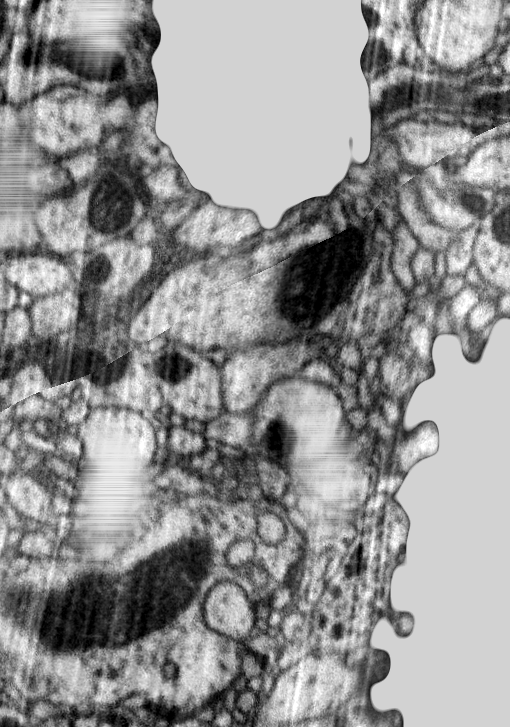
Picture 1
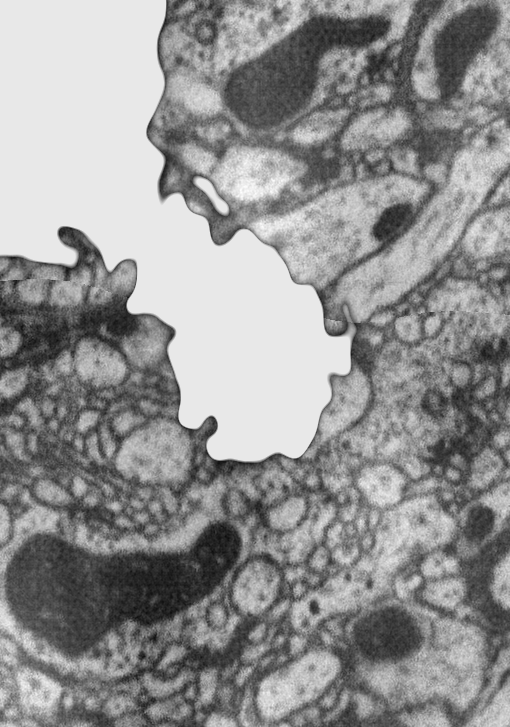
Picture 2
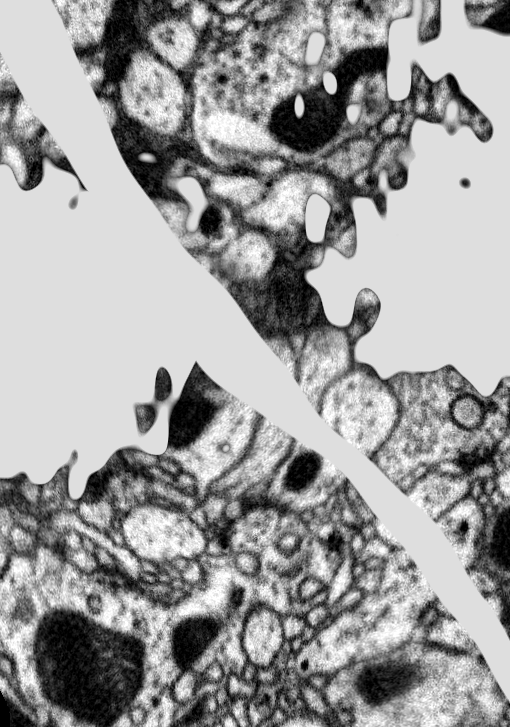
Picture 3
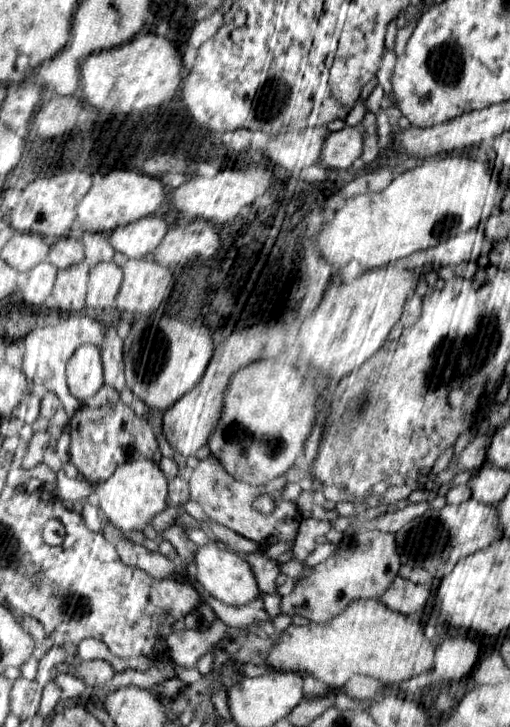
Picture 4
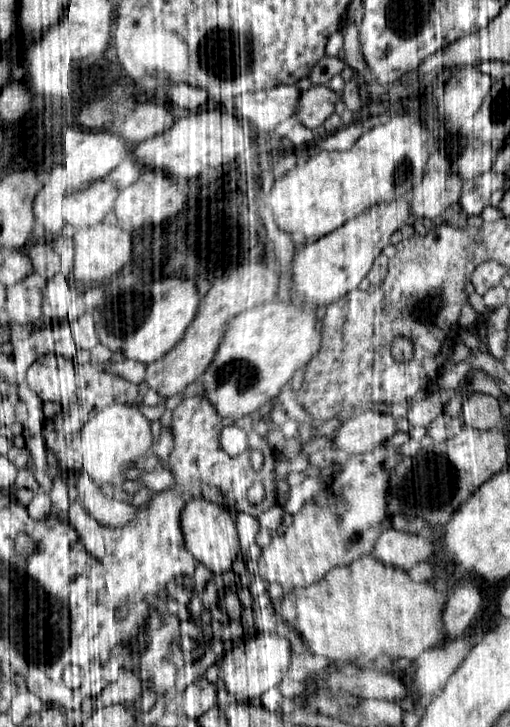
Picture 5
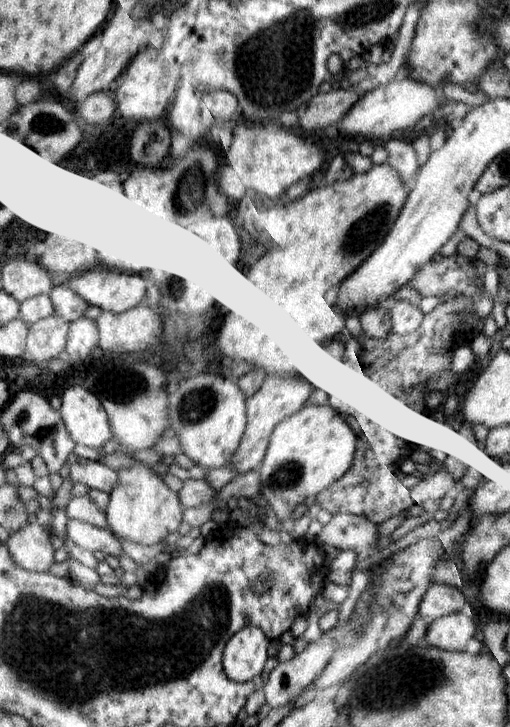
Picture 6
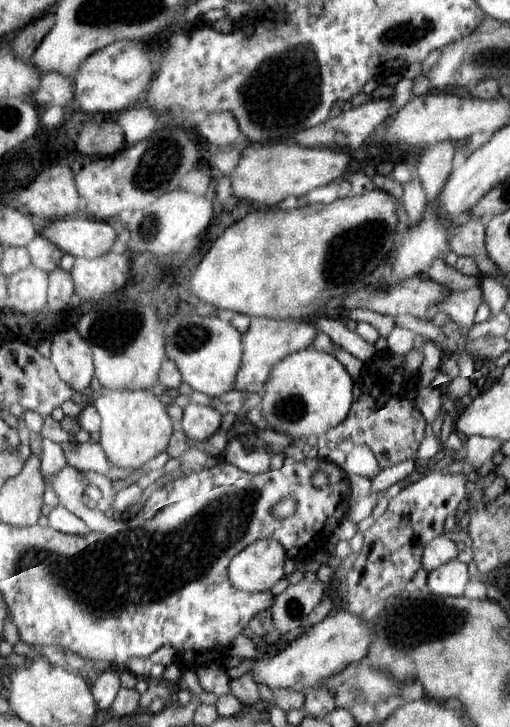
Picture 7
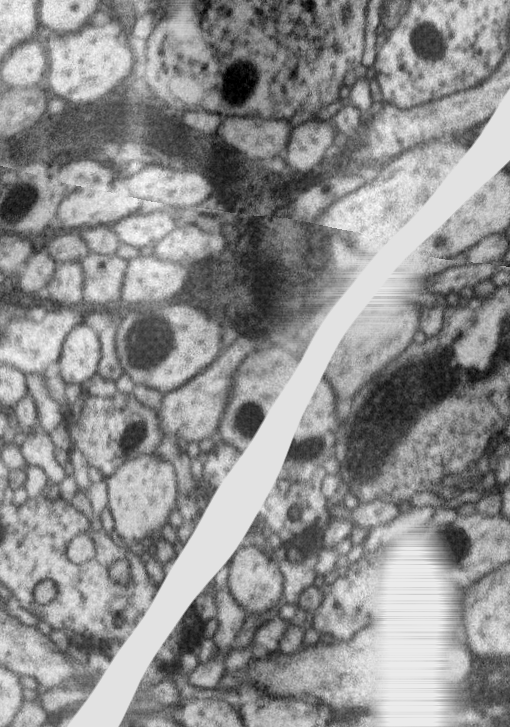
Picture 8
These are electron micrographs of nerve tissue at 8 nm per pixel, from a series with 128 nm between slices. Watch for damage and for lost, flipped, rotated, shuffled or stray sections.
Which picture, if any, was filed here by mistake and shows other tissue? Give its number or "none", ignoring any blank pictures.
none

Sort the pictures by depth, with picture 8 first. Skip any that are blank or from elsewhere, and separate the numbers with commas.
8, 4, 5, 3, 2, 6, 7, 1

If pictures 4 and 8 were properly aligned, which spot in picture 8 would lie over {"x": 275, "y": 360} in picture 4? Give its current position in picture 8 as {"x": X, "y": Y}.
{"x": 292, "y": 349}

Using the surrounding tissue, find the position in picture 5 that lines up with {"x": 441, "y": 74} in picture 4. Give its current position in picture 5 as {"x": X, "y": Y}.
{"x": 404, "y": 21}

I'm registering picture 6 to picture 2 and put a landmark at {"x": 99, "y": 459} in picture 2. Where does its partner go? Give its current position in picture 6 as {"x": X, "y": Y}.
{"x": 87, "y": 521}

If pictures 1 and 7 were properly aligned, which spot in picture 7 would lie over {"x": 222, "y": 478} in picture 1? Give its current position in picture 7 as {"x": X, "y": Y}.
{"x": 237, "y": 448}

